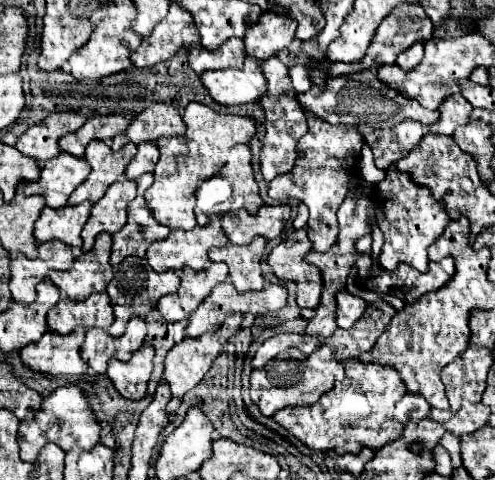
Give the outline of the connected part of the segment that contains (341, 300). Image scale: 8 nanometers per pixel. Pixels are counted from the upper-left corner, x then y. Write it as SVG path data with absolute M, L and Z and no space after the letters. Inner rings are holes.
M340 290L335 295L337 303L337 326L351 328L366 312L367 302L357 294Z

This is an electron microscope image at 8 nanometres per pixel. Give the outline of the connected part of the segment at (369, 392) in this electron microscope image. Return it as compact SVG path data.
M357 357L347 358L341 373L345 379L337 380L313 406L289 406L279 410L273 418L291 430L303 444L321 452L359 454L361 448L379 450L395 440L397 420L393 418L393 410L397 400L405 394L404 390L407 392L399 373L391 366L365 363Z

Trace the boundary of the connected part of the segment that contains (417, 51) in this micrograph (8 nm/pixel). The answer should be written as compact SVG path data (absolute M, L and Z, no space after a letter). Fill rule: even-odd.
M415 42L415 46L411 46L411 50L405 50L403 54L399 54L397 58L397 66L401 66L403 70L413 70L423 58L423 42Z

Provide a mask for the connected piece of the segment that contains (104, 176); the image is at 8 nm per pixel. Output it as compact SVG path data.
M103 140L91 142L85 150L85 158L91 164L91 174L87 180L71 194L69 204L81 204L83 200L97 202L105 190L119 180L125 180L125 168L129 160L137 154L137 144L125 144L121 150L111 150L111 146Z

